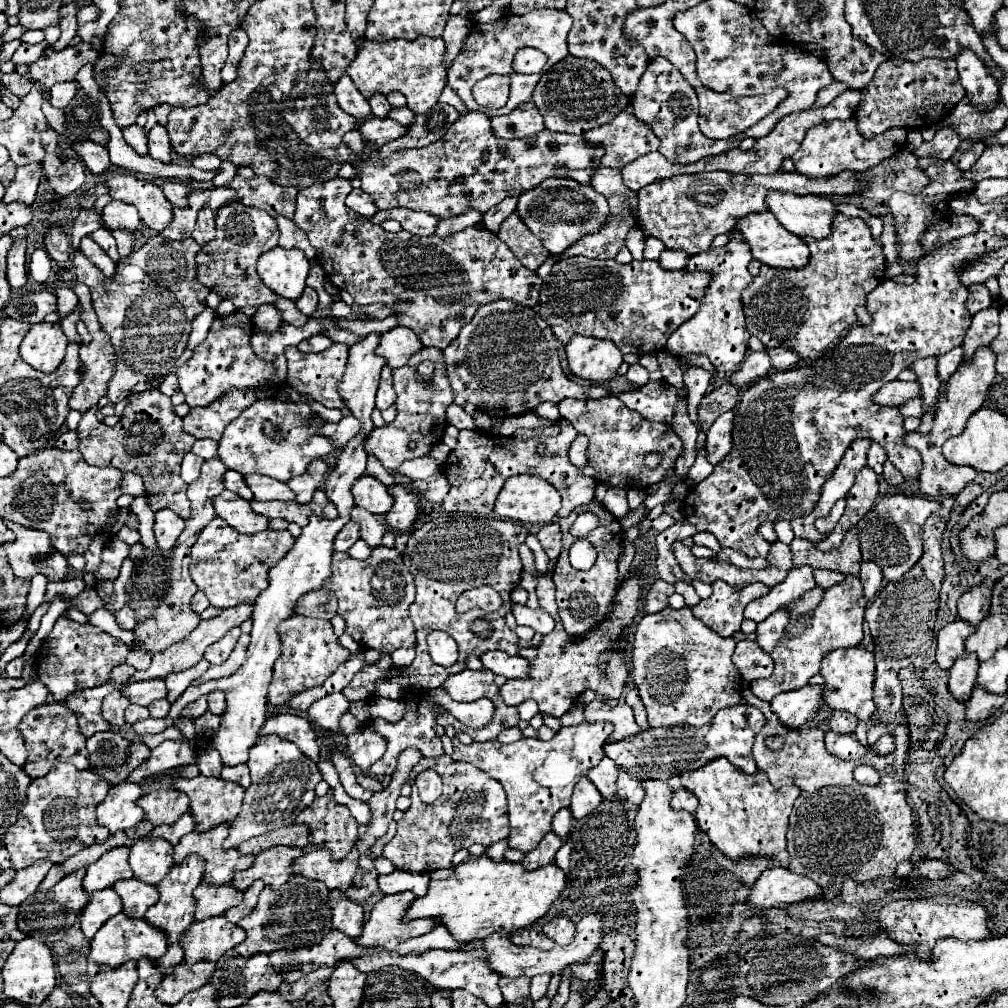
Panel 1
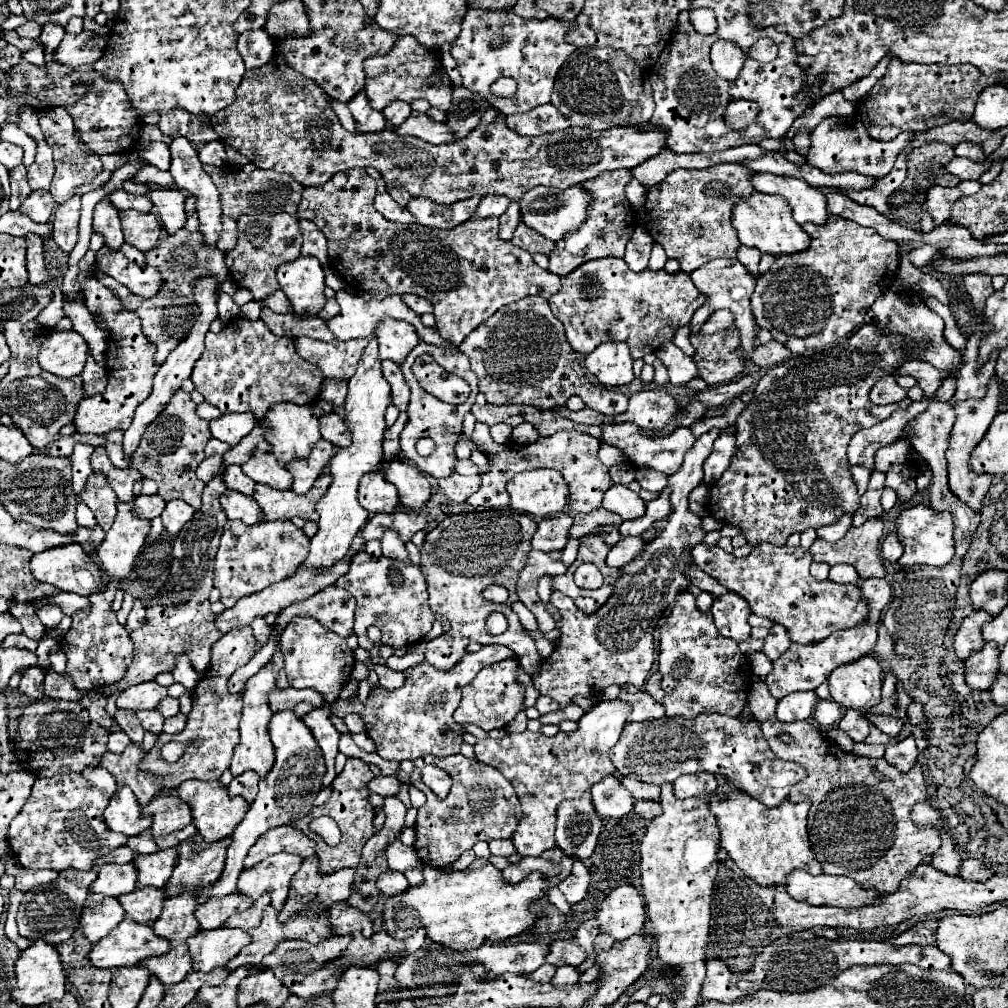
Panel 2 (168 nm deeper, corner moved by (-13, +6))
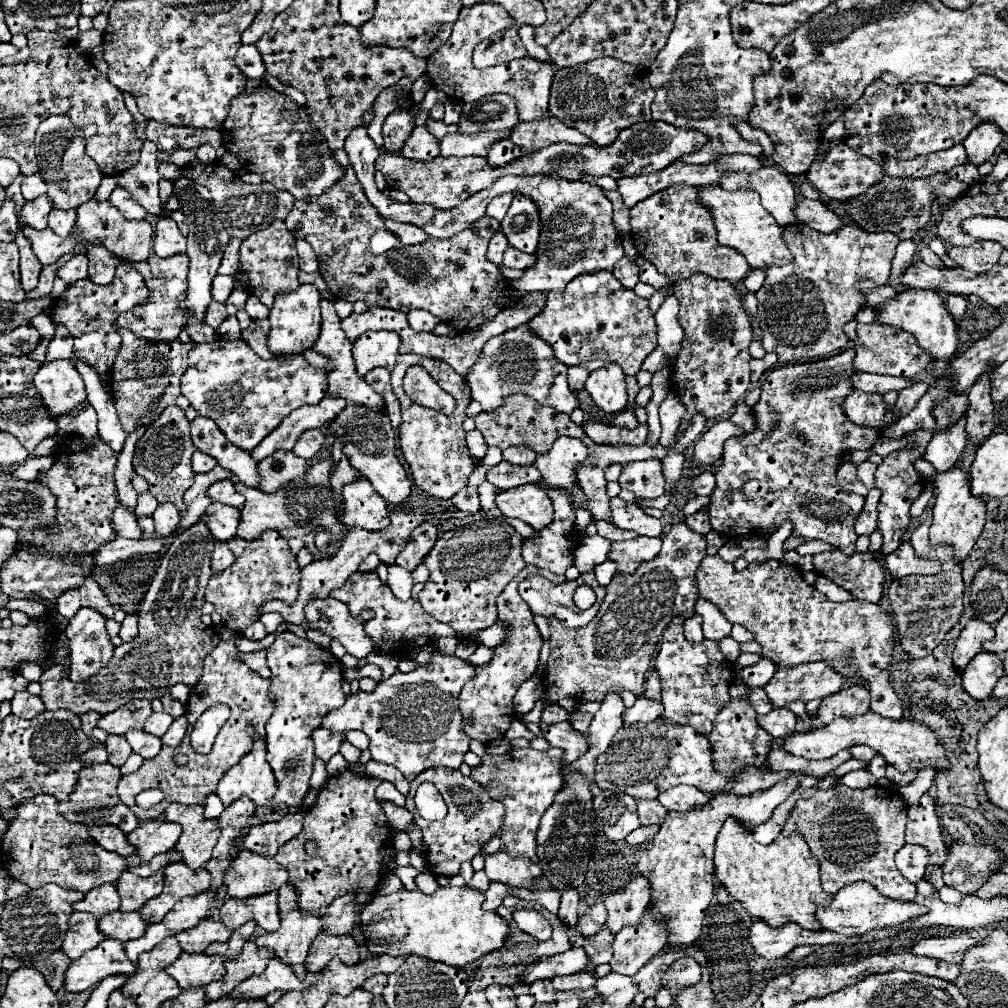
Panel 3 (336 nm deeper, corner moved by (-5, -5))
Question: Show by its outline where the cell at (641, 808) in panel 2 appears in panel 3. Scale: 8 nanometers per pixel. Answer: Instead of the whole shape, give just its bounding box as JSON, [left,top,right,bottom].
[625,826,659,846]

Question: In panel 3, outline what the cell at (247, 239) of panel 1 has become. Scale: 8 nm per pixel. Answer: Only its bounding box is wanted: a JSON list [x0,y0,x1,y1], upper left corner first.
[241,220,299,306]

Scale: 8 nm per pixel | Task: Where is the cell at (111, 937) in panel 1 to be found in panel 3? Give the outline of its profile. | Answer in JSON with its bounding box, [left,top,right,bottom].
[65,938,135,992]

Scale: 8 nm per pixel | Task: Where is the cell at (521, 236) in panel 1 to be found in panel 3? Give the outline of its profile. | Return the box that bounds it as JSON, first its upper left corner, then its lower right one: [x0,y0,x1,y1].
[503,248,535,270]

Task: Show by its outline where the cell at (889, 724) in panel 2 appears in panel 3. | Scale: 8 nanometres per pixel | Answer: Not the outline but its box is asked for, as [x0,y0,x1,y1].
[783,712,951,772]

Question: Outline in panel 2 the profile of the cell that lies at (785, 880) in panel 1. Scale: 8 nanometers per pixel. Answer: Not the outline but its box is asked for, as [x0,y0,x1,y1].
[783,871,879,907]

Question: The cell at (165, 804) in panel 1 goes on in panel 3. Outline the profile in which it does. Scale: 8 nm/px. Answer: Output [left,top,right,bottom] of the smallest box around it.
[127,820,181,862]

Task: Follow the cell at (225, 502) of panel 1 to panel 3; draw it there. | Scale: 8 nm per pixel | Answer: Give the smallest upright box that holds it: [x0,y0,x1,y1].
[203,502,239,540]

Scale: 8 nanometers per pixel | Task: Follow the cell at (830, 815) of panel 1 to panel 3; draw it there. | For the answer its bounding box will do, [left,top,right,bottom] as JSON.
[783,784,915,902]

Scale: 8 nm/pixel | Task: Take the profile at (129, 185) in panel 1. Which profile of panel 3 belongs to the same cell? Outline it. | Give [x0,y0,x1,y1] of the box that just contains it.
[155,216,185,258]

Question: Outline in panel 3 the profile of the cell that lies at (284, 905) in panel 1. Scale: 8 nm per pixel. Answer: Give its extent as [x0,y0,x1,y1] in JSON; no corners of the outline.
[205,940,273,1000]

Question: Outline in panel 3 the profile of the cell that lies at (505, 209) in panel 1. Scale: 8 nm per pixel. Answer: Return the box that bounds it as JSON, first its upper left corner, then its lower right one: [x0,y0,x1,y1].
[487,232,507,264]

